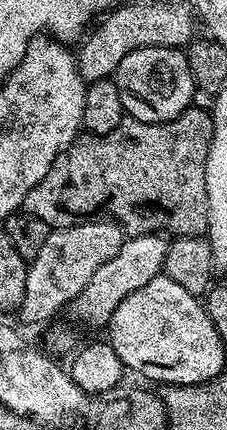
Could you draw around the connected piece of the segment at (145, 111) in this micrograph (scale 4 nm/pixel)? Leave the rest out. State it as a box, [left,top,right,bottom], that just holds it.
[115,47,197,123]

